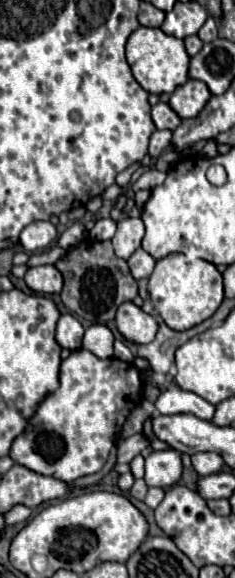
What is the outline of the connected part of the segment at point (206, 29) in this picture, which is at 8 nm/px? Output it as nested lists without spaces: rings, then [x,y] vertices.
[[[209,16],[207,18],[207,22],[201,26],[201,30],[199,30],[199,38],[203,40],[203,42],[211,42],[211,40],[215,40],[219,34],[217,34],[217,20],[213,18],[213,16]]]

